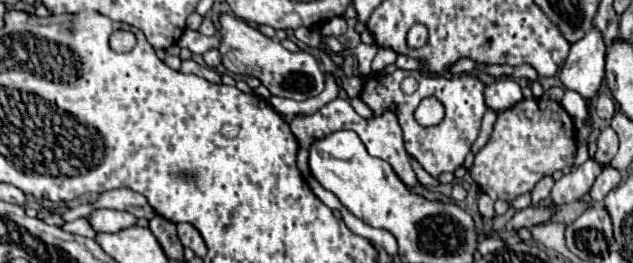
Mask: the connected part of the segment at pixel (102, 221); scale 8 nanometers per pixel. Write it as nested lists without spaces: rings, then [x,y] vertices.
[[[95,210],[93,214],[89,214],[89,222],[95,232],[119,232],[123,228],[133,226],[137,218],[129,212],[119,210]]]

